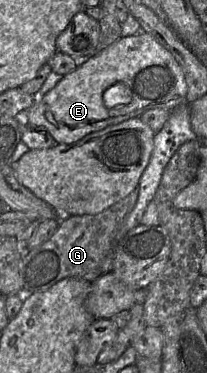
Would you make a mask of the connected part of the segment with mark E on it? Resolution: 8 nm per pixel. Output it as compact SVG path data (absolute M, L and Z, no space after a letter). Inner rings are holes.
M140 31L133 36L120 37L102 51L79 61L76 69L64 75L45 95L38 97L33 106L22 115L22 118L28 124L46 129L57 144L72 144L87 134L131 118L140 117L144 112L153 108L172 111L186 102L187 90L184 72L172 53L152 35ZM115 84L123 84L128 89L130 101L125 105L108 108L104 104L103 94Z

